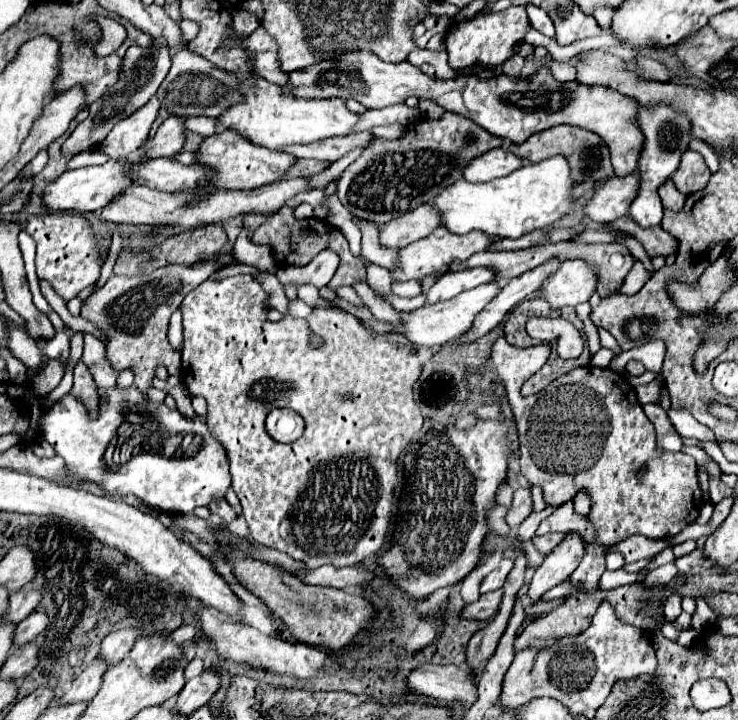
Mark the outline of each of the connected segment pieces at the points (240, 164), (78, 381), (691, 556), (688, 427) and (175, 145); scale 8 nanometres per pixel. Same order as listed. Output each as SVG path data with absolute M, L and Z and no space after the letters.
M222 131L218 135L210 135L198 149L198 163L214 167L216 175L212 179L212 189L256 189L278 181L294 163L296 157L284 151L270 151L266 147L258 147L250 143L250 139L242 139L238 131Z
M82 361L74 369L74 387L72 387L70 395L74 395L88 409L90 419L94 419L94 415L98 413L98 387L96 387L96 381L90 375L86 363L82 363Z
M696 549L696 551L688 553L688 555L676 557L676 559L674 559L674 565L678 567L678 571L680 571L680 573L688 573L688 571L692 571L692 569L700 563L700 557L702 557L702 551L700 551L700 549Z
M670 409L668 417L670 417L670 421L676 427L676 431L682 437L694 437L694 439L700 439L700 441L708 439L708 441L716 442L713 431L702 425L702 423L698 423L694 419L694 415L690 415L690 411L674 411L674 409Z
M168 115L168 119L158 127L156 135L146 145L146 157L174 157L182 151L186 143L184 117Z

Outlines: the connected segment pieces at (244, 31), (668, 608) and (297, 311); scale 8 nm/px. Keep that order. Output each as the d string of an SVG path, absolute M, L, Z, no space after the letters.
M236 11L236 13L234 13L234 31L236 31L238 35L250 35L250 33L254 33L256 29L258 29L258 23L256 23L254 15L250 17L250 15L244 13L244 11Z
M670 595L670 599L666 599L664 613L666 613L670 619L676 619L676 617L682 613L680 601L682 601L682 597L680 597L680 595Z
M296 299L296 301L290 301L290 313L292 313L292 317L308 317L312 313L312 307L308 307L304 301Z

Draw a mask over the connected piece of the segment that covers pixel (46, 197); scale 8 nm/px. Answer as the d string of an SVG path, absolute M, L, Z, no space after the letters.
M136 157L136 159L110 159L104 165L96 165L96 167L82 167L82 169L74 169L74 171L64 171L58 179L54 179L42 193L42 201L46 207L56 209L56 211L96 211L102 209L110 203L110 199L114 199L116 195L120 195L122 191L126 191L126 187L136 185L132 179L132 169L146 163L146 159Z

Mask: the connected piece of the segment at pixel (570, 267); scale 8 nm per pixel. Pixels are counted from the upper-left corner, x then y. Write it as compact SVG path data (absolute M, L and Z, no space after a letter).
M582 259L564 261L562 267L542 285L544 299L552 309L566 305L576 307L588 301L598 289L598 273L594 265L586 265Z

